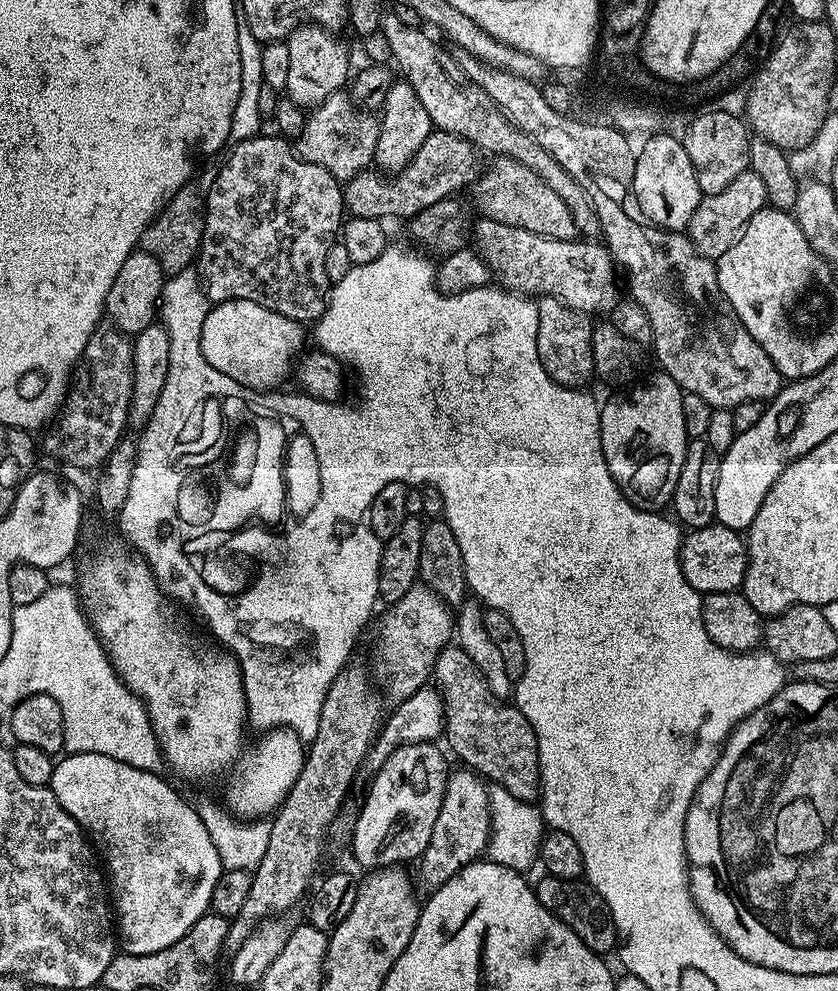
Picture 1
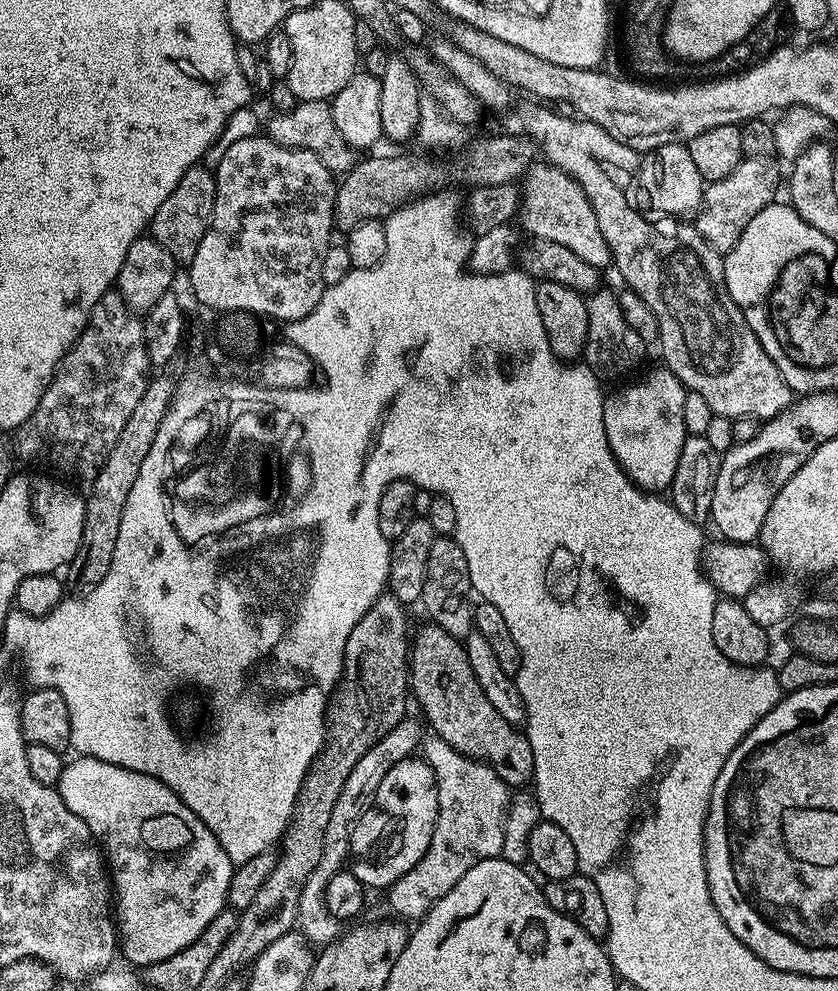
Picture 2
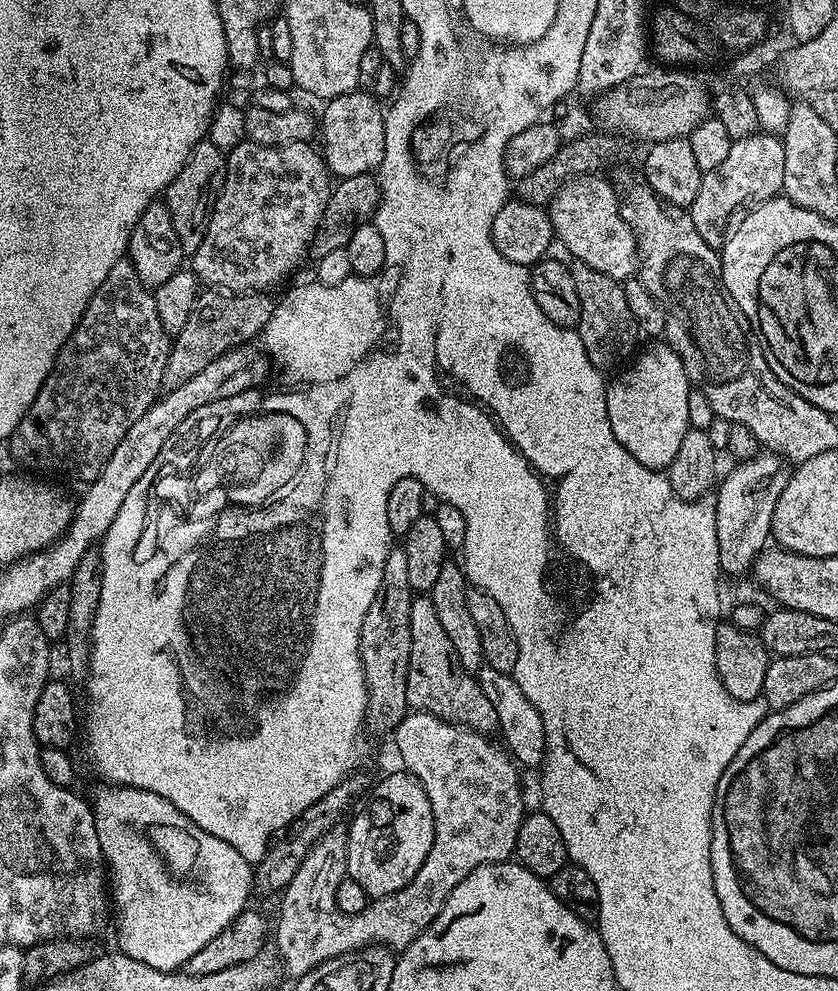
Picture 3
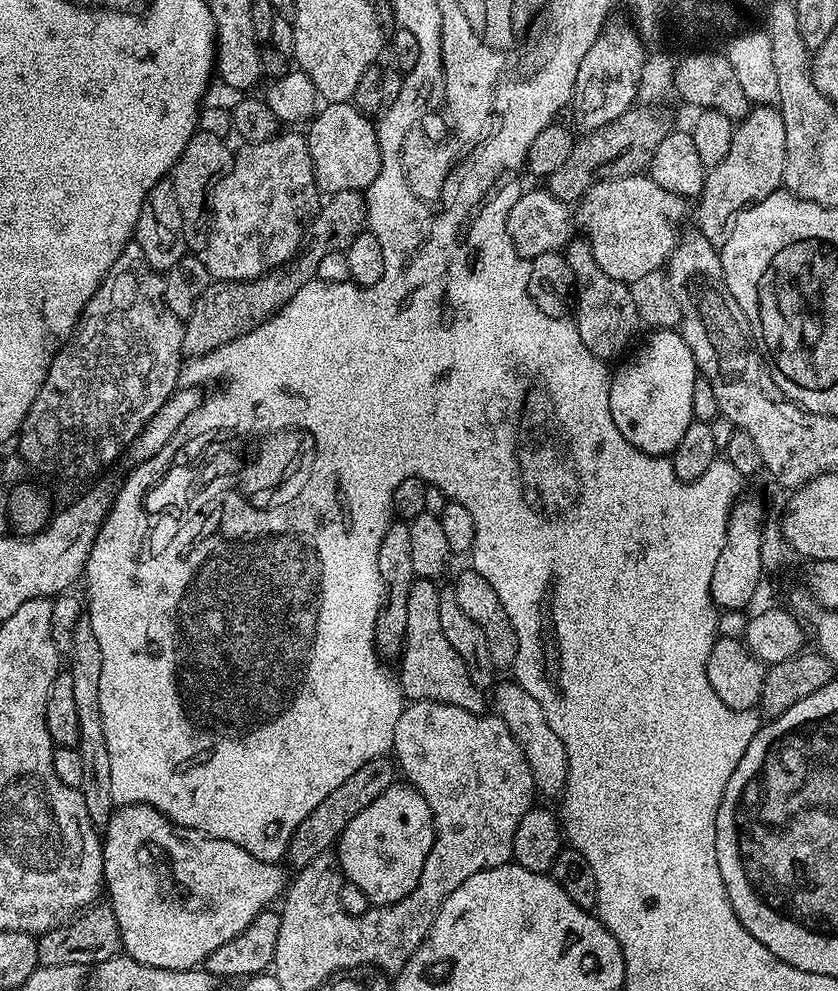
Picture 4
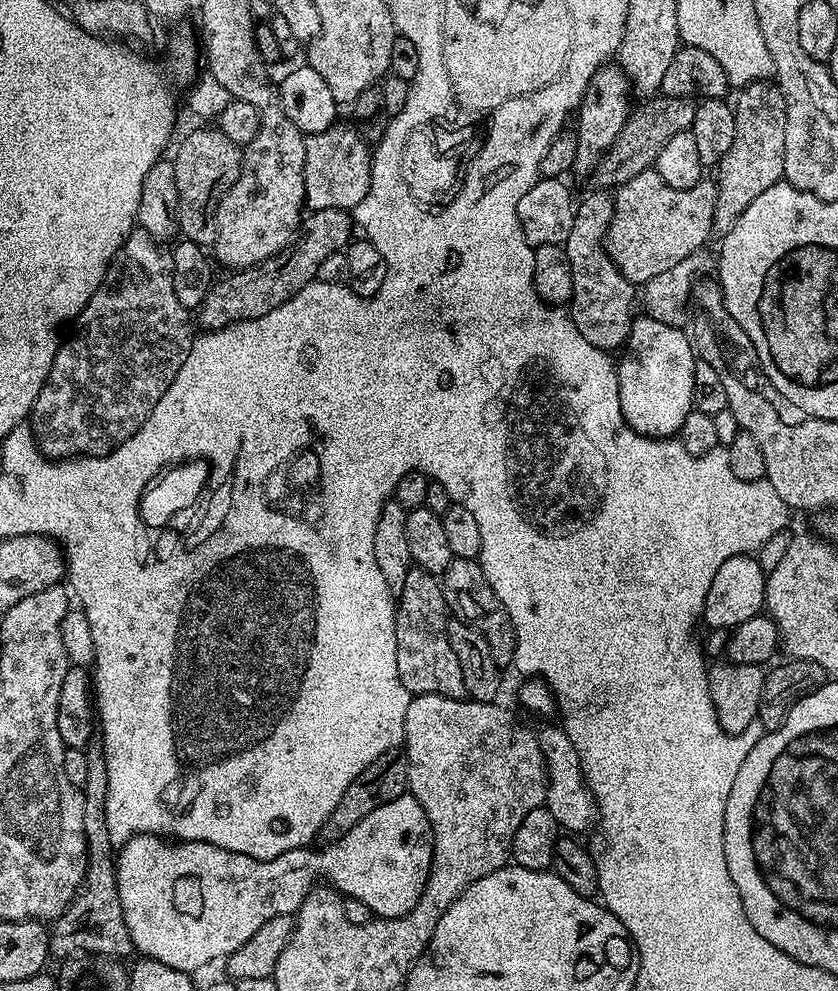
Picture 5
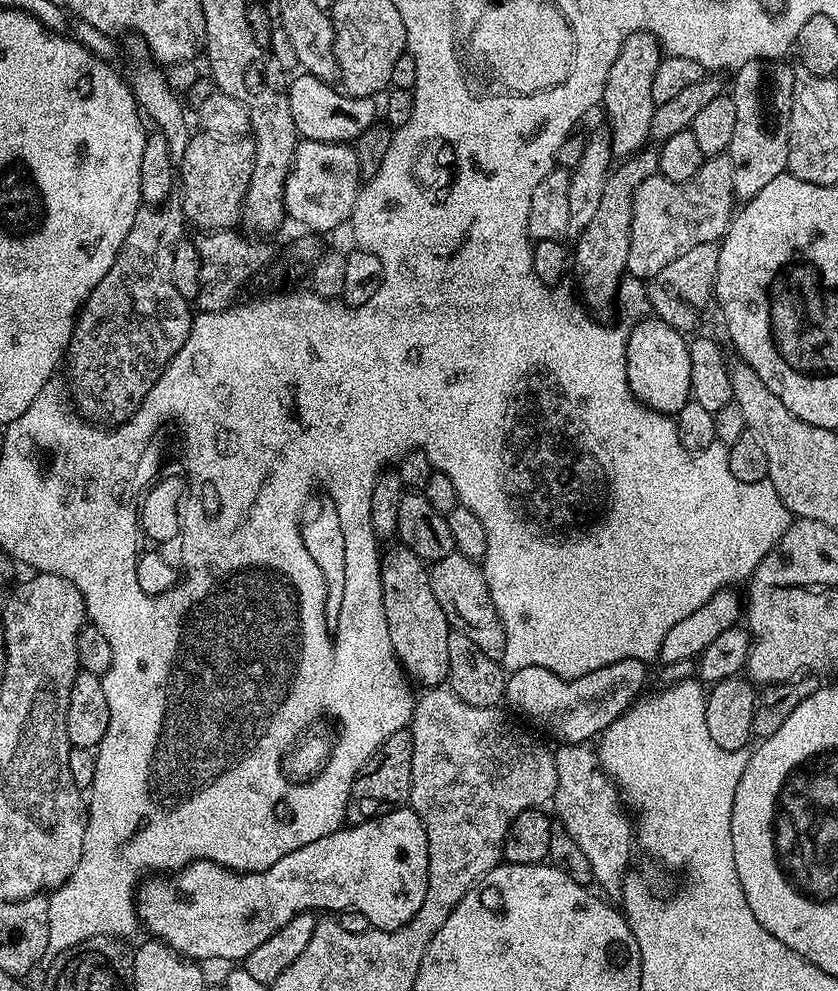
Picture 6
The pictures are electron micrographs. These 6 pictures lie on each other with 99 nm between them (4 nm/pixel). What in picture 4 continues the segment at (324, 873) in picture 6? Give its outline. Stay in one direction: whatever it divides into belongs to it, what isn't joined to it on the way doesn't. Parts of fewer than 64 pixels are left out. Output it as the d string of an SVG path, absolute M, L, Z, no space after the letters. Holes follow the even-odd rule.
M397 782L391 784L374 802L370 802L370 806L366 806L366 810L362 810L362 814L350 822L350 826L346 826L338 841L338 868L344 871L343 879L347 883L358 886L358 890L366 894L369 905L396 906L420 885L433 842L435 826L427 798L416 787ZM149 804L117 807L108 820L108 827L103 829L102 847L106 900L114 910L114 918L118 918L123 951L155 968L177 972L203 965L206 957L242 934L258 913L275 905L272 903L276 899L277 903L286 892L286 880L284 882L279 863L254 858L254 854L241 845L207 834L181 834L177 825Z

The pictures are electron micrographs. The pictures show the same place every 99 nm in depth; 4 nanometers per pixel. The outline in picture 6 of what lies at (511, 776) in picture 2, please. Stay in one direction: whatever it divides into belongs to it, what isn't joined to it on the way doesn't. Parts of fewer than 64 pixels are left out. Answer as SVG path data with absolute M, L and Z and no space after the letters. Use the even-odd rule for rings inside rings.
M395 546L383 553L380 561L380 581L384 591L384 613L386 626L390 634L392 652L396 655L403 671L413 676L423 686L440 686L447 681L450 666L450 650L446 650L450 625L446 614L442 614L442 606L438 606L438 598L434 598L434 590L430 590L430 578L425 561L418 558L406 547Z

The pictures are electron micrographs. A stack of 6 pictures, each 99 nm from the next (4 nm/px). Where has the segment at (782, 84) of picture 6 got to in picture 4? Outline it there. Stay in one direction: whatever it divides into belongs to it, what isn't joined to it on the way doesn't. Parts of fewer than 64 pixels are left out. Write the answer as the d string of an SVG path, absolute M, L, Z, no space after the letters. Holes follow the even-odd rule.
M752 106L749 107L747 116L735 125L730 151L718 166L708 169L708 177L698 197L698 203L694 208L695 227L719 250L724 247L728 230L739 212L744 211L752 204L757 204L762 198L766 198L771 192L781 191L784 182L784 167L786 166L786 126L782 122L782 114L776 106Z

